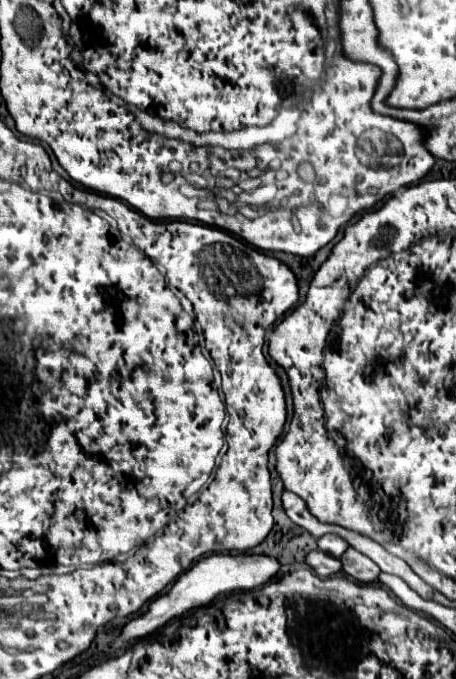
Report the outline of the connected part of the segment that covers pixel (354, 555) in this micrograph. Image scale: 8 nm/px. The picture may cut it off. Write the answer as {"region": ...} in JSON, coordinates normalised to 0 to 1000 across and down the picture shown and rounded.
{"region":[[[763,807],[754,813],[754,819],[746,822],[746,828],[750,828],[750,839],[785,857],[803,857],[803,860],[825,857],[829,845],[833,845],[833,837],[825,831],[816,831],[816,825],[807,825],[789,813],[781,813],[776,807]]]}

